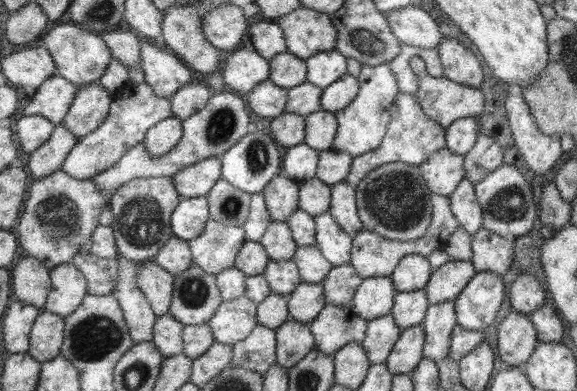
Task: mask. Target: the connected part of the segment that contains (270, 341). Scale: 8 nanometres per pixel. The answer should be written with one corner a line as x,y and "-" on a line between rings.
258,323
245,340
232,345
232,365
264,375
276,363
277,343
276,329

